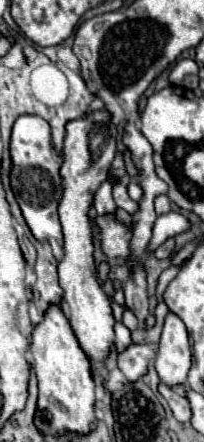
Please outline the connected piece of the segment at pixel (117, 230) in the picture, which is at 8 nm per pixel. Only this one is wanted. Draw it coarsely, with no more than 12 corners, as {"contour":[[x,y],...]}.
{"contour":[[99,216],[103,252],[129,256],[131,228],[115,216]]}

